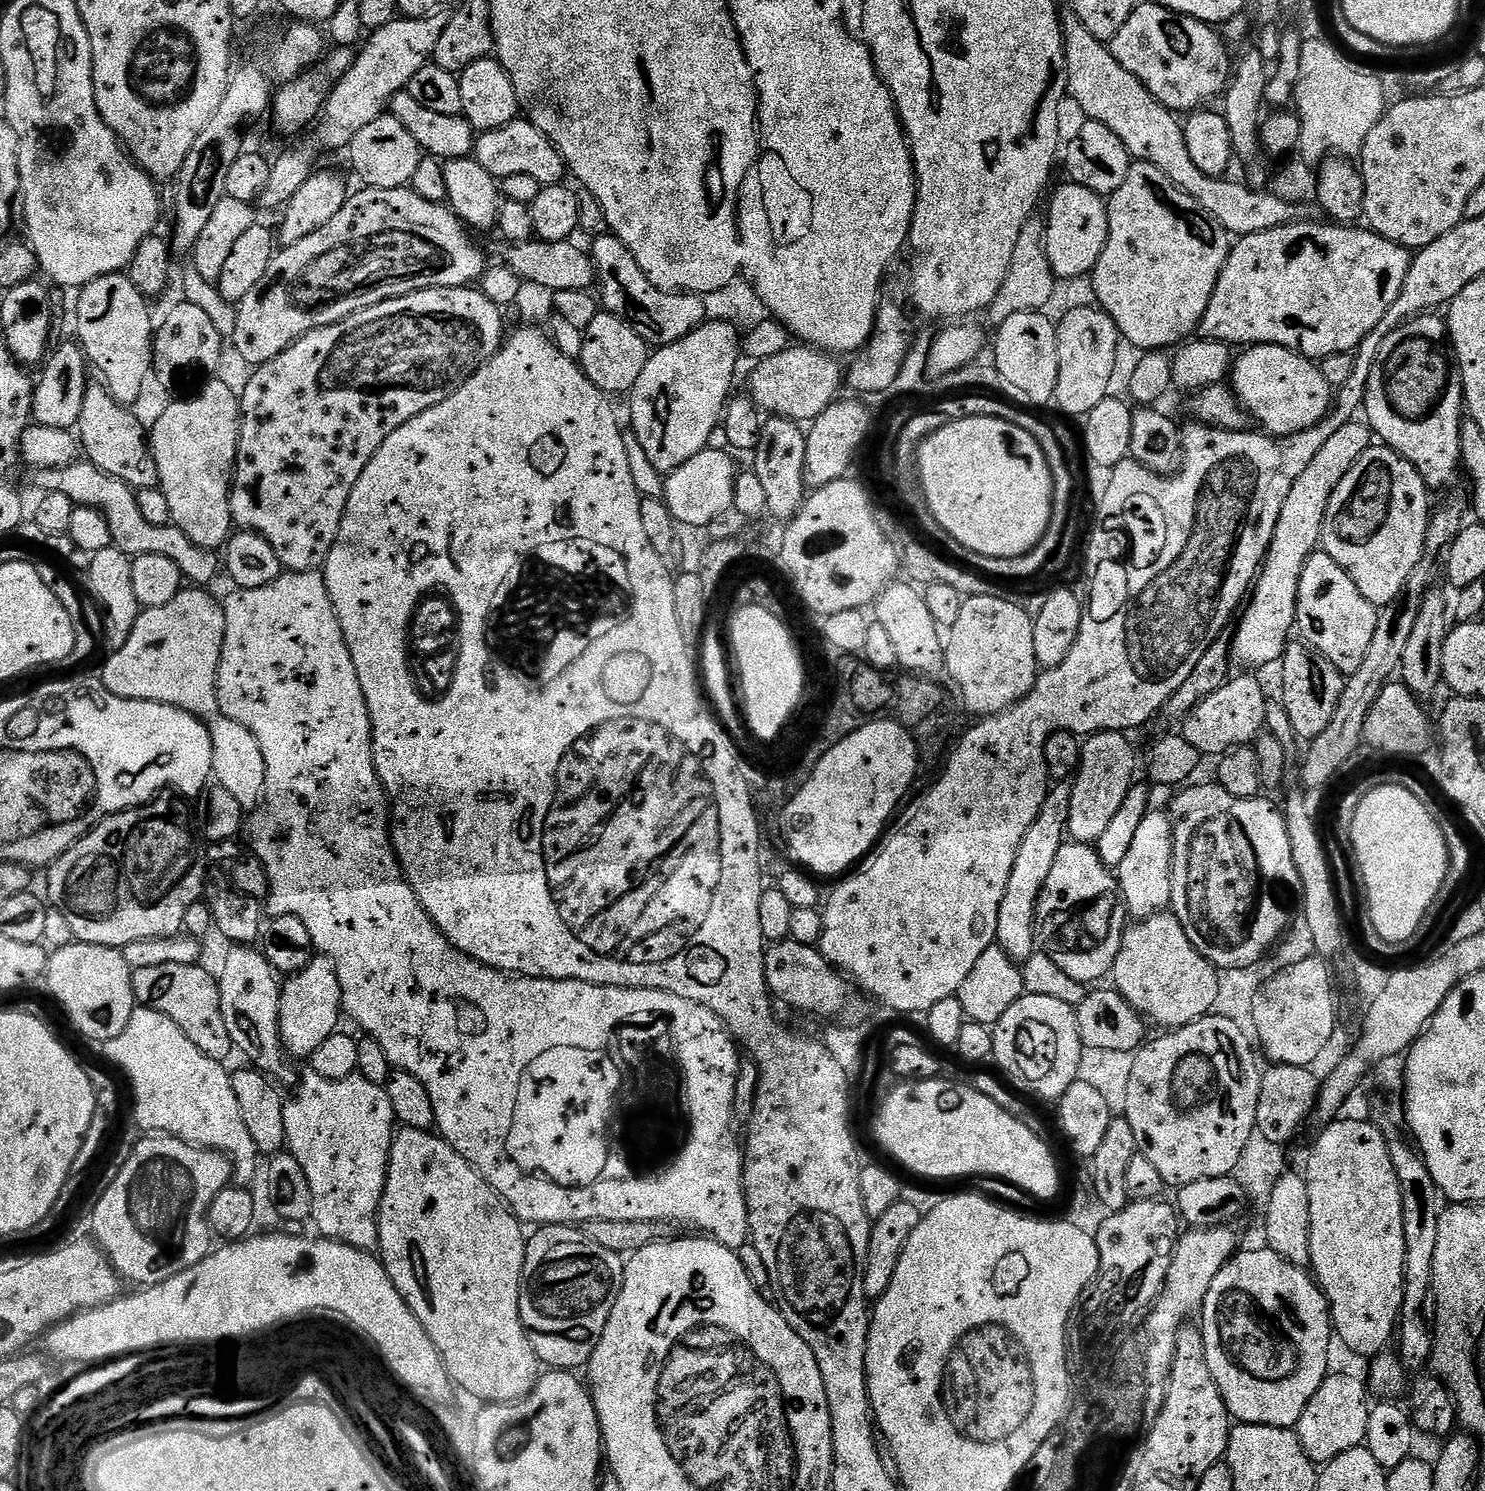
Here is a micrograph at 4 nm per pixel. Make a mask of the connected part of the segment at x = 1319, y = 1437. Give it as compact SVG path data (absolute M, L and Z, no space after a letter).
M1333 1371L1318 1386L1314 1398L1302 1410L1302 1418L1297 1422L1294 1429L1296 1437L1302 1442L1302 1450L1311 1458L1313 1464L1323 1466L1338 1458L1338 1454L1346 1454L1346 1450L1354 1450L1364 1444L1366 1438L1366 1426L1368 1425L1368 1413L1370 1411L1369 1389L1356 1376L1351 1376L1348 1372Z

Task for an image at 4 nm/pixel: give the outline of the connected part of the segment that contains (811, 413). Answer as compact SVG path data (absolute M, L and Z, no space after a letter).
M790 346L753 367L756 369L752 372L750 396L765 413L797 422L814 421L833 404L838 396L836 391L842 388L842 366L836 360L839 359L835 355L818 348Z

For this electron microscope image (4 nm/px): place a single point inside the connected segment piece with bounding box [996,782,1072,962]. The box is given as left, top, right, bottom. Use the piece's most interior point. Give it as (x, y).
(1016, 936)

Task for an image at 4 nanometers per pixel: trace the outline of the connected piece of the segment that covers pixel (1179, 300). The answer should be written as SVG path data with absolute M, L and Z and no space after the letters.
M1133 163L1131 170L1128 172L1126 182L1122 182L1122 186L1118 186L1118 190L1107 197L1106 203L1108 206L1106 246L1098 258L1096 267L1090 273L1092 288L1096 291L1095 303L1103 308L1108 313L1108 317L1116 323L1116 328L1120 331L1121 337L1127 343L1129 340L1134 347L1140 348L1139 350L1168 350L1171 344L1171 348L1184 344L1199 329L1202 314L1206 314L1206 306L1210 306L1214 286L1218 286L1218 278L1228 261L1230 251L1229 232L1206 210L1202 210L1202 206L1198 206L1198 202L1194 202L1194 198L1190 198L1190 194L1186 194L1178 186L1174 186L1174 182L1170 182L1170 178L1166 178L1166 174L1162 174L1162 170L1158 170L1158 166L1153 164Z

